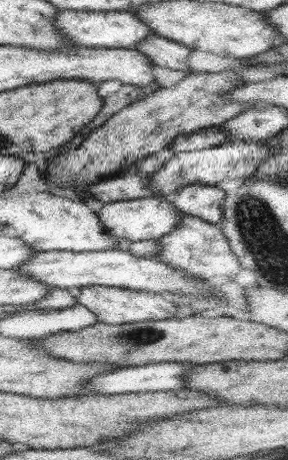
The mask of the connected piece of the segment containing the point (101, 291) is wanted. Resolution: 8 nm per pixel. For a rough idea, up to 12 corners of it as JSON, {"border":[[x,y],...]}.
{"border":[[110,285],[81,287],[77,304],[113,325],[171,319],[164,295]]}

